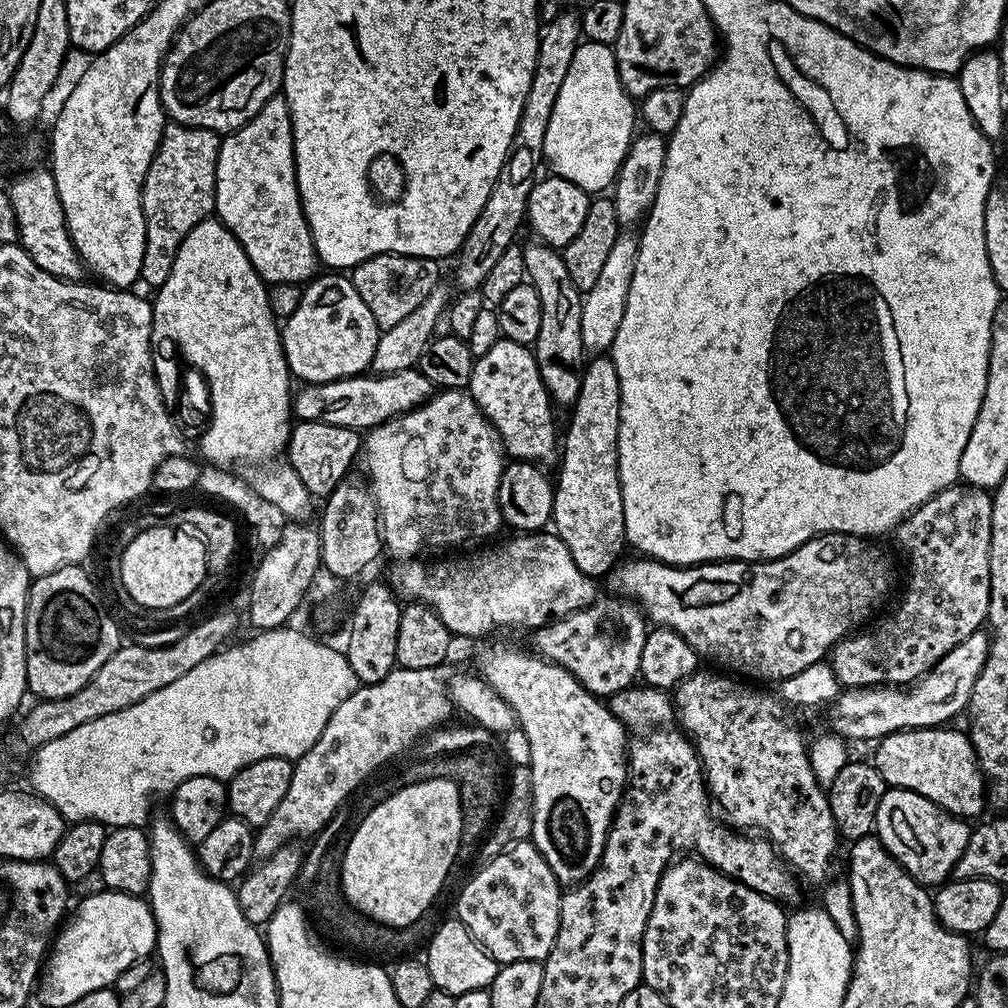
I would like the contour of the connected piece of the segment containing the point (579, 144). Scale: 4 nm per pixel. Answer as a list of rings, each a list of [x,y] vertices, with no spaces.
[[[581,43],[580,49],[574,54],[574,62],[570,62],[570,71],[566,73],[566,79],[562,82],[558,102],[554,102],[550,126],[546,126],[544,158],[547,167],[552,167],[549,169],[555,175],[562,177],[566,182],[574,182],[574,186],[578,186],[586,193],[603,193],[600,192],[603,188],[608,190],[615,185],[618,170],[637,131],[636,124],[638,125],[638,108],[633,97],[629,96],[622,86],[615,51],[606,44]]]

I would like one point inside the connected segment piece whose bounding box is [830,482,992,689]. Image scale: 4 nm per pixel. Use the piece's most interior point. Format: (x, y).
(946, 540)

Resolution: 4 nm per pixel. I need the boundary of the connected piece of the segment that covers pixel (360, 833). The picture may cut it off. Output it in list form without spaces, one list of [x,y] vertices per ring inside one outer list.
[[[416,780],[405,783],[405,788],[397,787],[389,792],[379,803],[371,805],[364,816],[364,821],[356,828],[356,833],[349,840],[346,840],[344,849],[344,861],[340,867],[340,890],[344,893],[345,900],[352,905],[356,911],[367,916],[370,920],[376,920],[379,924],[385,924],[391,928],[405,928],[417,923],[421,919],[420,915],[431,906],[436,900],[436,895],[440,892],[440,887],[444,884],[444,879],[448,876],[448,871],[452,868],[452,863],[456,860],[456,855],[462,851],[460,835],[462,834],[462,806],[460,805],[460,785],[452,780]]]

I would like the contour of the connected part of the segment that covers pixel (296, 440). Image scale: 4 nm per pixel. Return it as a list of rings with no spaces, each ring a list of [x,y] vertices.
[[[300,420],[293,423],[286,449],[286,463],[298,474],[302,486],[314,498],[327,498],[342,481],[349,479],[352,463],[362,452],[362,436],[355,428],[329,422]]]

